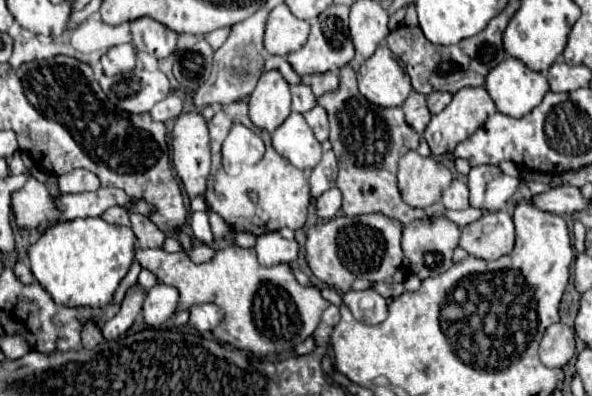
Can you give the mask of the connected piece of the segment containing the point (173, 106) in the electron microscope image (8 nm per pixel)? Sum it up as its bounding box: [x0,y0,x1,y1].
[151,94,183,122]

